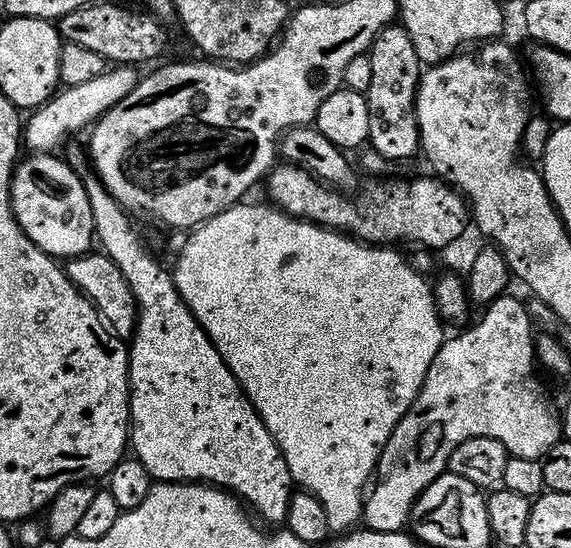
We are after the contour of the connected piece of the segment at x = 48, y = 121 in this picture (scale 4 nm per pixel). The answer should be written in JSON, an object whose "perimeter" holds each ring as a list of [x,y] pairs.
{"perimeter":[[[116,65],[111,69],[106,69],[98,77],[91,81],[85,81],[83,85],[61,86],[53,94],[52,98],[31,112],[27,116],[26,122],[22,127],[22,143],[29,152],[32,153],[52,153],[57,150],[56,146],[63,141],[67,135],[72,135],[75,131],[91,128],[92,124],[106,113],[126,93],[130,93],[136,88],[138,82],[137,68],[132,65]]]}

